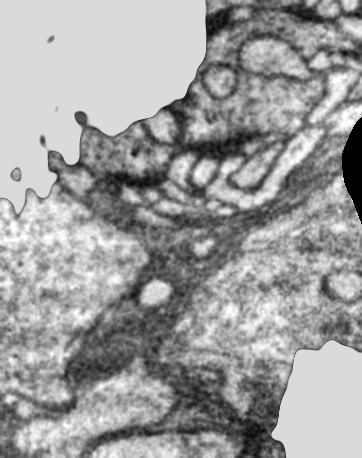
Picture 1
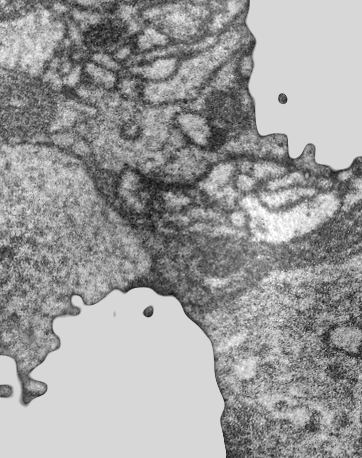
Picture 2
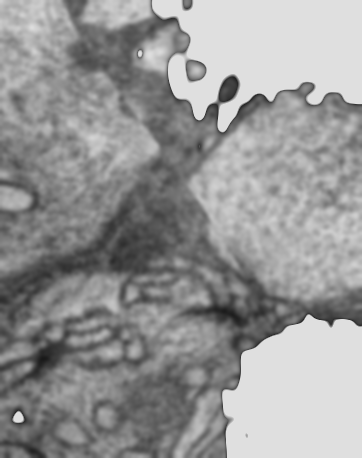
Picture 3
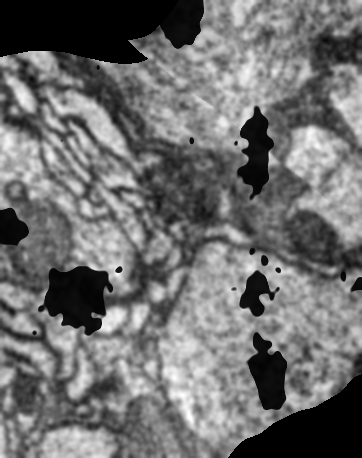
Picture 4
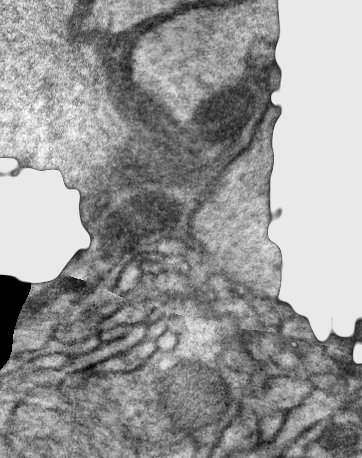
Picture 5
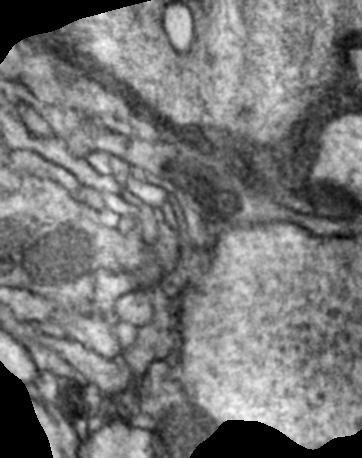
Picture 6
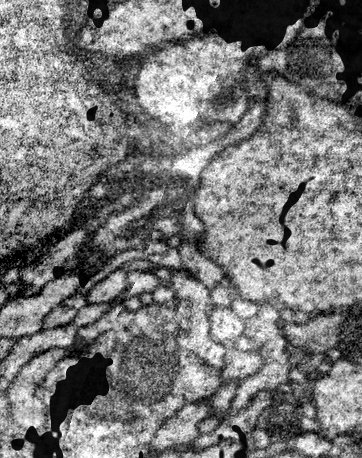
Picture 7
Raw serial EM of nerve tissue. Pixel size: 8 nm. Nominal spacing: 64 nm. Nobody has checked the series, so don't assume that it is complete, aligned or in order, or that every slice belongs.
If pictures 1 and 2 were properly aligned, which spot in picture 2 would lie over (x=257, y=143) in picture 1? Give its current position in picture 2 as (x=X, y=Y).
(x=293, y=173)

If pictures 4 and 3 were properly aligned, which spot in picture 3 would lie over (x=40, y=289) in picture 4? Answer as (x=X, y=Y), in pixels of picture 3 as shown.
(x=196, y=406)

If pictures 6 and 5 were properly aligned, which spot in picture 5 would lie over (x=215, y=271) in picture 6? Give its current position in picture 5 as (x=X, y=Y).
(x=211, y=251)

